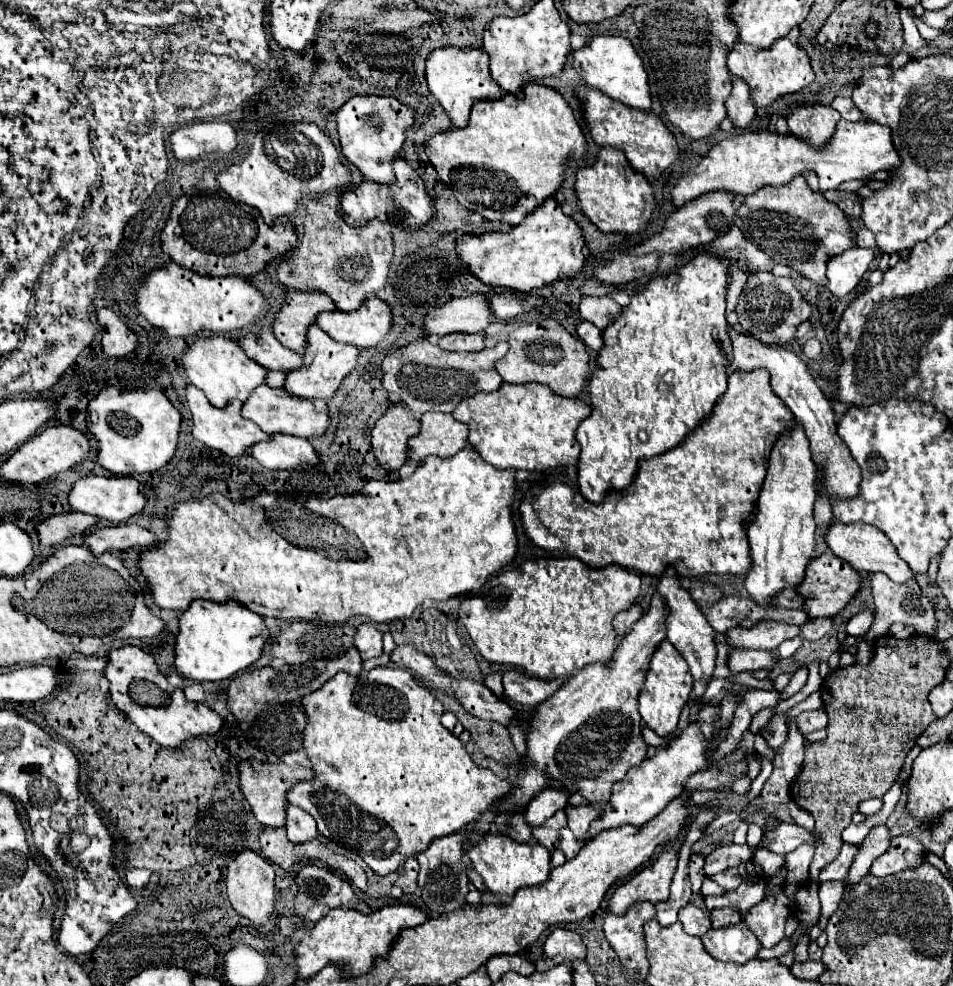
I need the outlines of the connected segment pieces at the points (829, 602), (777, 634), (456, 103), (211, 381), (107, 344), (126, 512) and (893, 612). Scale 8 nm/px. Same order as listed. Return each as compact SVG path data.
M825 552L809 562L809 566L805 568L805 578L803 578L801 586L797 588L797 592L805 598L803 610L811 618L817 618L817 616L831 618L841 608L845 608L845 604L855 596L859 586L861 586L861 578L857 576L857 572L851 566L845 566L845 562L841 558L835 558L835 554Z
M757 622L753 628L733 628L725 632L725 640L731 648L747 650L777 650L783 640L799 636L799 626L785 622Z
M437 48L431 50L425 58L425 80L429 92L439 100L445 108L451 124L455 128L463 128L469 122L471 104L477 100L497 100L505 92L491 80L489 76L489 56L481 48Z
M215 334L199 336L195 342L191 342L181 356L181 366L185 368L189 382L199 390L203 390L207 400L215 408L225 408L227 400L233 400L233 398L239 398L241 402L245 402L247 396L257 386L261 386L267 376L267 370L263 366L257 366L257 362L251 362L237 342Z
M97 308L97 324L103 328L101 348L107 356L121 358L135 350L137 346L137 334L127 328L127 324L121 322L121 318L111 312L109 308Z
M85 476L79 478L73 488L69 490L69 506L73 512L83 512L83 514L91 514L97 518L105 518L109 522L127 522L131 516L135 516L137 512L141 512L145 508L145 494L141 490L141 484L131 478L131 476Z
M877 572L877 574L871 574L869 584L871 584L873 600L875 600L875 610L877 610L877 614L875 614L875 624L871 626L871 630L869 630L869 634L867 634L867 636L848 636L844 642L845 650L847 650L848 646L854 645L855 642L875 640L875 638L879 638L879 636L885 636L885 634L889 632L889 626L891 626L893 622L909 624L909 626L913 626L919 634L933 636L933 632L935 632L935 628L937 628L935 610L933 610L933 606L931 606L929 598L921 592L921 588L919 588L919 584L917 584L915 580L905 582L905 584L897 584L897 582L893 582L891 578L887 578L885 574Z

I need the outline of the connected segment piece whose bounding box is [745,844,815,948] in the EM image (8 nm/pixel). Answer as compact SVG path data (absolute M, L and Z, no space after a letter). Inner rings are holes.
M813 844L799 846L795 852L785 856L783 868L777 870L777 874L773 878L765 880L765 898L759 904L755 904L749 910L747 918L745 918L745 924L751 928L753 934L757 934L761 946L773 948L775 944L779 944L783 940L783 936L785 936L785 932L783 932L785 930L785 920L791 916L791 908L795 908L795 892L801 888L801 884L807 882L813 852L815 852Z

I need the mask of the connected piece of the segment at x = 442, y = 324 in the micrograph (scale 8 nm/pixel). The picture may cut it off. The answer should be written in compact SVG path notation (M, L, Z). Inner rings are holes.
M471 294L453 298L423 318L427 336L443 336L451 332L483 332L491 322L491 310L485 296Z

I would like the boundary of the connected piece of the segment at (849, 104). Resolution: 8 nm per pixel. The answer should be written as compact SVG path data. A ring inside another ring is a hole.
M839 96L839 98L835 98L833 102L831 102L831 106L841 114L841 118L845 118L845 120L865 120L865 116L859 112L859 108L853 104L853 100L851 98L843 98L843 96Z

